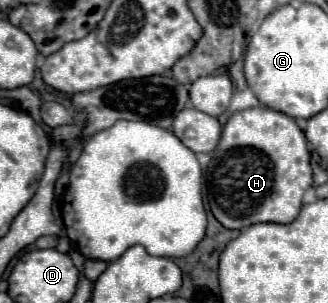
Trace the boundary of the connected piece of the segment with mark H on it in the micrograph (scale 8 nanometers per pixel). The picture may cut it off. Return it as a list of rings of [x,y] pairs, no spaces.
[[[256,107],[234,113],[222,129],[220,143],[212,155],[206,171],[208,205],[212,215],[226,229],[244,229],[254,223],[292,223],[302,207],[302,195],[312,185],[310,151],[306,147],[306,137],[296,125],[296,121],[274,109]]]

